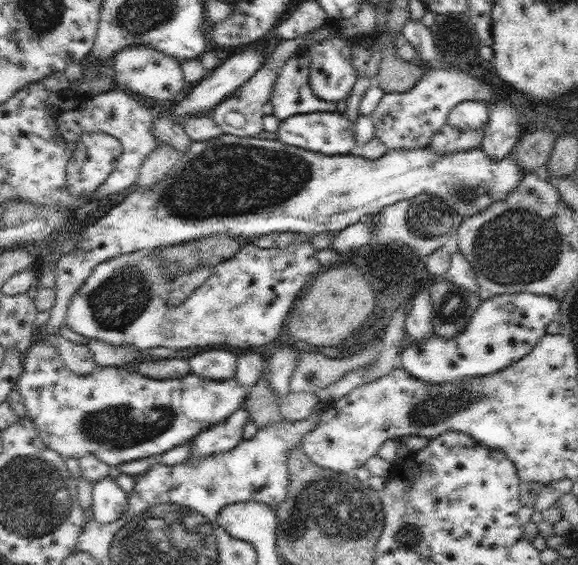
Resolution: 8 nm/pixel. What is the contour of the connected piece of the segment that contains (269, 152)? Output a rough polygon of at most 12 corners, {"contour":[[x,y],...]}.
{"contour":[[222,134],[74,233],[43,336],[105,260],[334,234],[432,195],[485,212],[515,152],[311,152]]}

